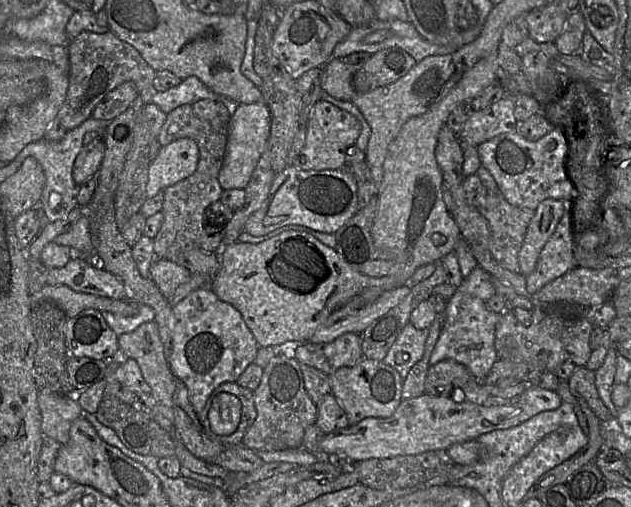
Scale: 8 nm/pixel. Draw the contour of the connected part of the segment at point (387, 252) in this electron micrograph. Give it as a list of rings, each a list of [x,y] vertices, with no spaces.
[[[490,54],[488,57],[479,60],[472,68],[466,71],[463,76],[459,79],[459,81],[438,101],[436,101],[425,113],[414,116],[410,118],[401,128],[397,136],[389,145],[387,155],[383,164],[383,178],[381,184],[379,186],[379,197],[378,197],[378,206],[375,218],[373,220],[373,225],[371,229],[372,240],[374,246],[377,251],[377,258],[381,260],[389,261],[392,264],[392,274],[397,275],[398,278],[410,278],[416,269],[422,265],[440,262],[442,258],[454,251],[454,246],[460,240],[461,232],[460,229],[452,216],[450,210],[446,207],[443,196],[442,196],[442,184],[443,177],[439,165],[435,156],[435,148],[437,144],[438,133],[443,125],[447,123],[447,118],[449,114],[453,111],[453,109],[463,103],[470,103],[476,98],[479,94],[481,94],[487,87],[489,87],[492,83],[499,80],[500,78],[500,68],[497,63],[497,54]]]

